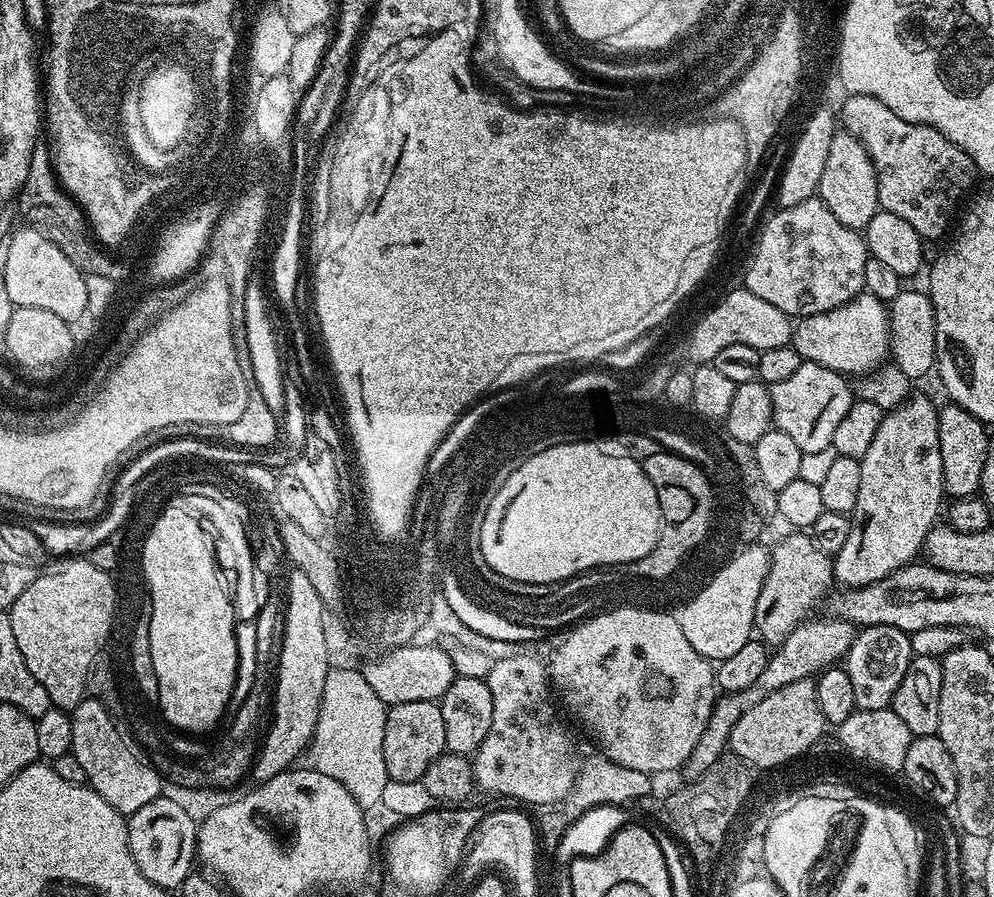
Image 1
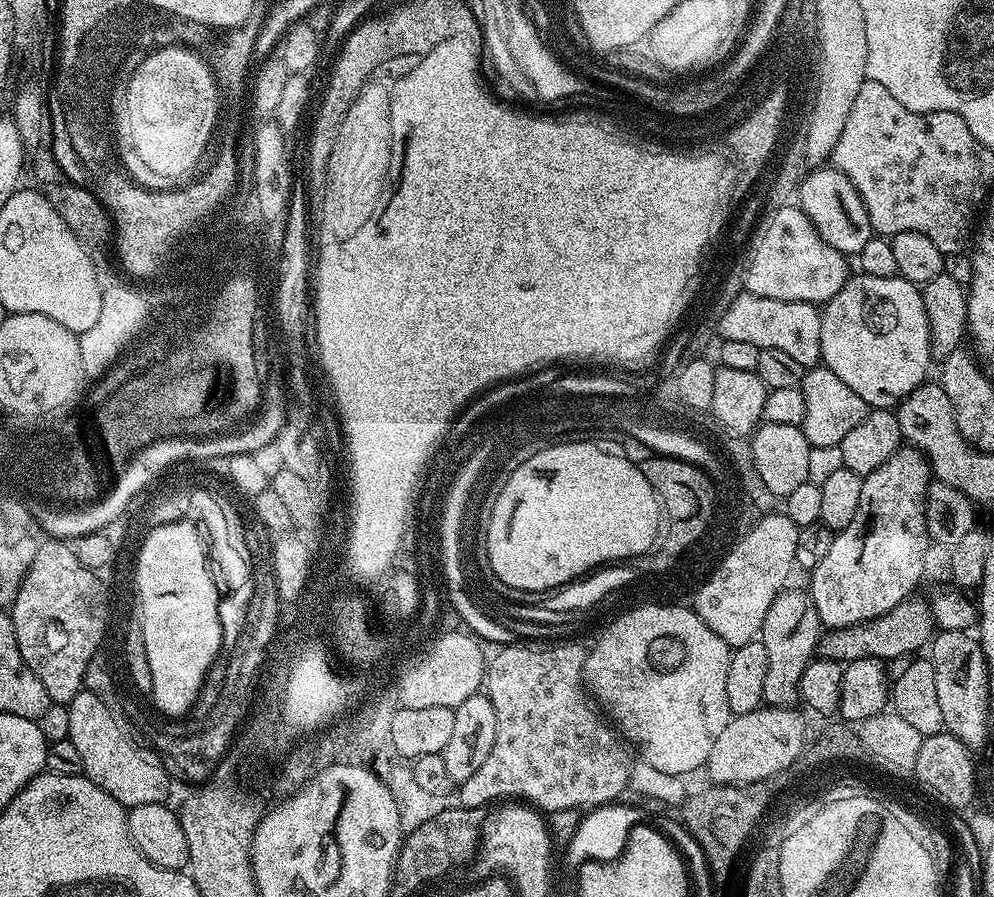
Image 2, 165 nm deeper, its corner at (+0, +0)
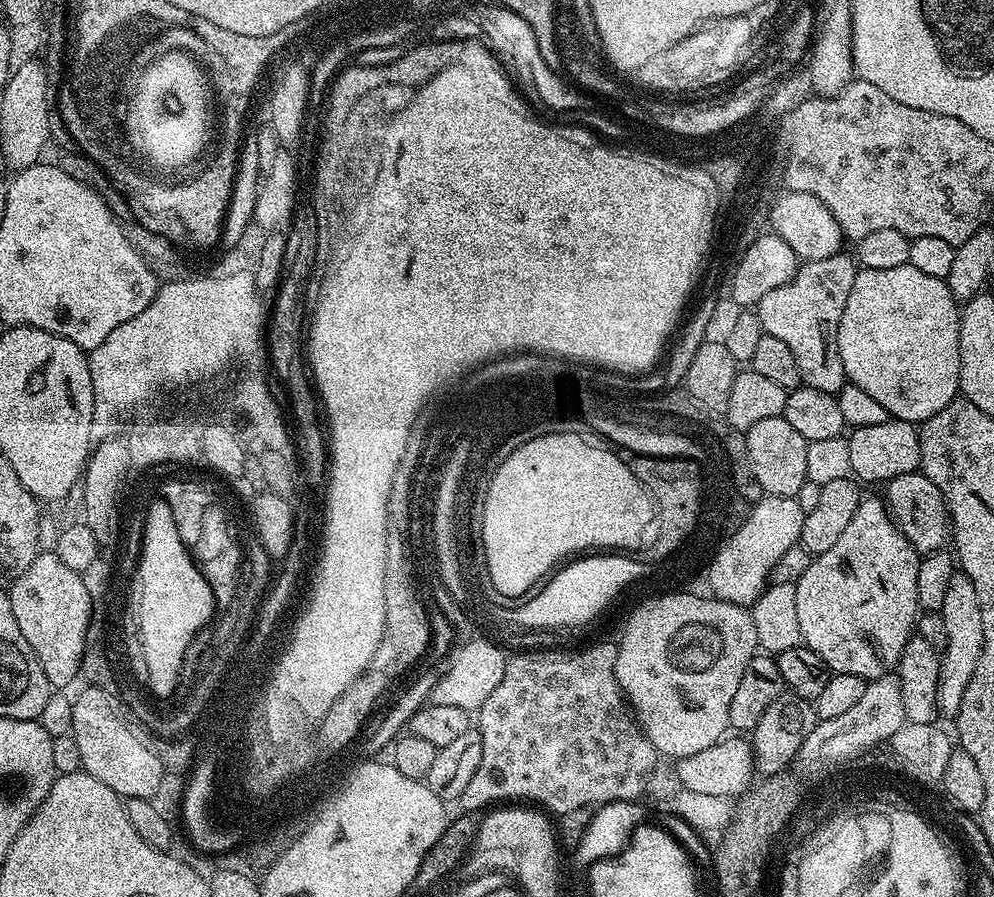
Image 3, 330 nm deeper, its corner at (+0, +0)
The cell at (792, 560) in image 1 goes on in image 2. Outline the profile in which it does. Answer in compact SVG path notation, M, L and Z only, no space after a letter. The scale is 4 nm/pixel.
M785 590L781 592L778 598L774 598L770 610L766 610L766 618L760 627L758 639L766 646L766 683L762 689L764 704L770 708L795 709L801 703L800 679L802 678L802 670L806 670L806 666L817 655L816 643L819 640L821 643L822 640L822 625L811 595L807 591L791 592L791 590Z

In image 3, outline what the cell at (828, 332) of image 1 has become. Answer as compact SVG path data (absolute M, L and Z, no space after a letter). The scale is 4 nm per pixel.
M910 263L891 270L860 268L854 286L850 286L842 322L838 322L838 354L842 354L845 377L886 406L889 417L917 426L934 418L960 392L960 308L950 294L948 281L930 278Z

